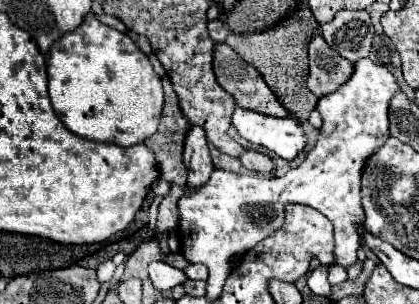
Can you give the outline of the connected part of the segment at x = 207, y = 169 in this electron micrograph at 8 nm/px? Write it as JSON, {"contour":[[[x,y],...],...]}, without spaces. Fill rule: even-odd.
{"contour":[[[193,125],[187,139],[185,139],[185,151],[183,151],[183,161],[185,167],[189,169],[189,189],[199,189],[205,185],[205,181],[213,173],[213,163],[209,157],[207,149],[207,139],[205,139],[205,129]]]}

